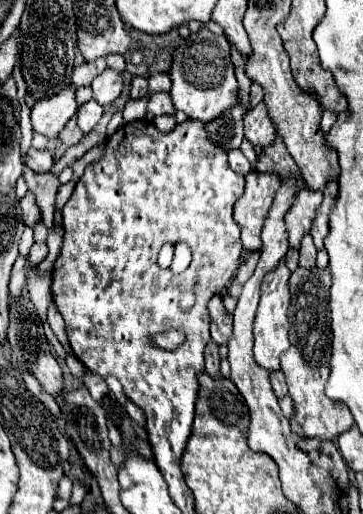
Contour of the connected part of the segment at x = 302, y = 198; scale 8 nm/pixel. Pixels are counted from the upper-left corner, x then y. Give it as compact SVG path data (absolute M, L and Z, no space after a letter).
M305 187L303 191L297 193L295 203L291 205L291 209L287 211L287 217L285 217L289 245L293 249L299 249L303 235L307 235L311 231L315 213L317 213L317 207L321 201L323 201L323 191L311 191Z

